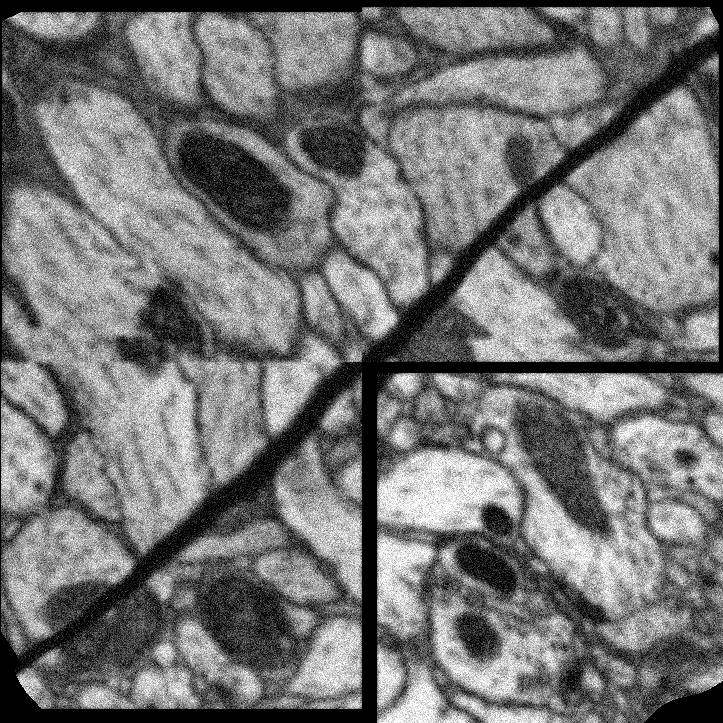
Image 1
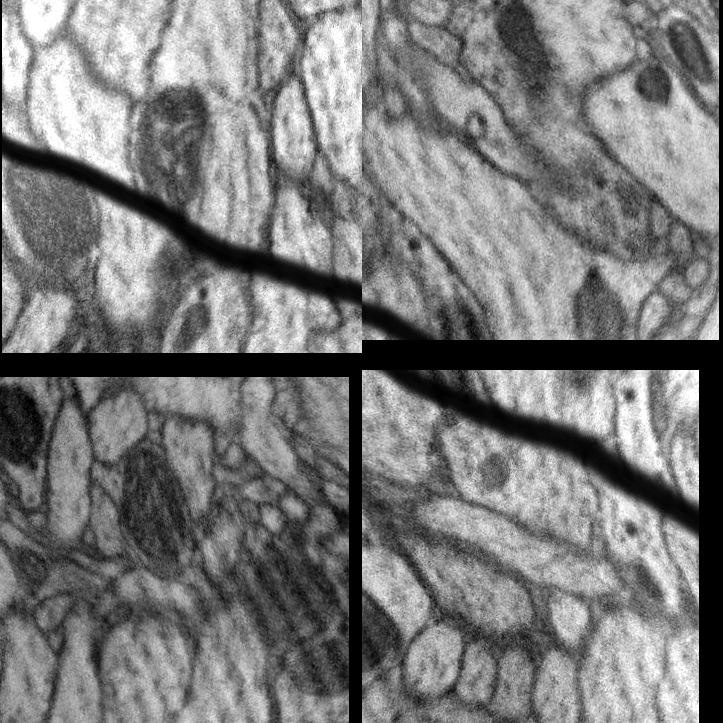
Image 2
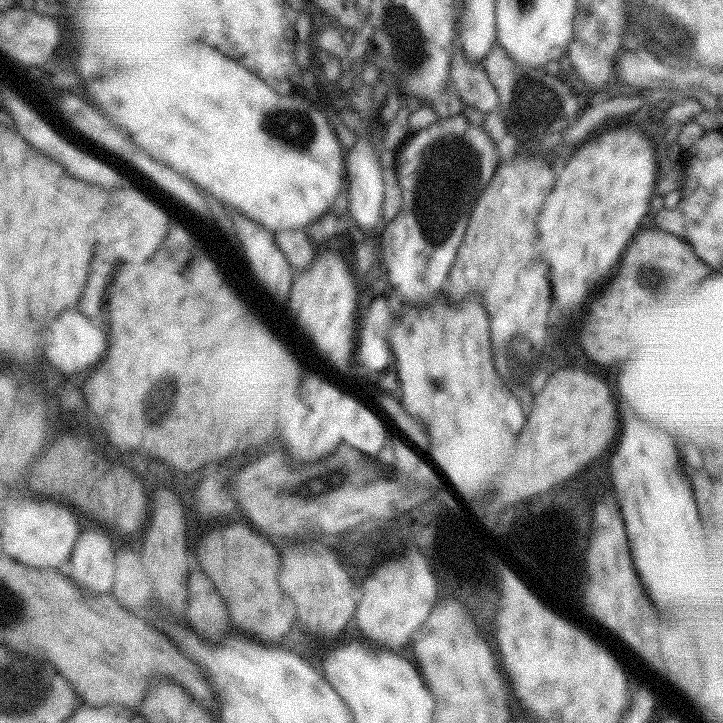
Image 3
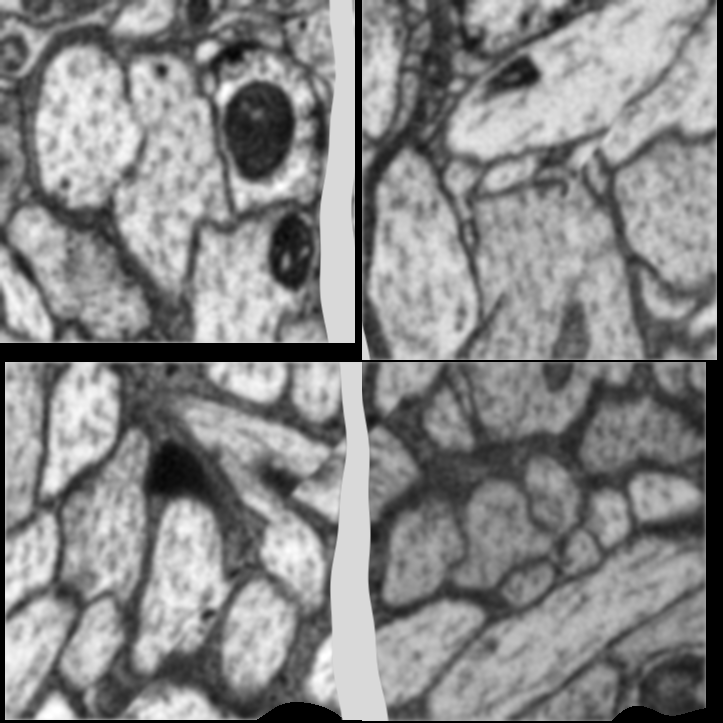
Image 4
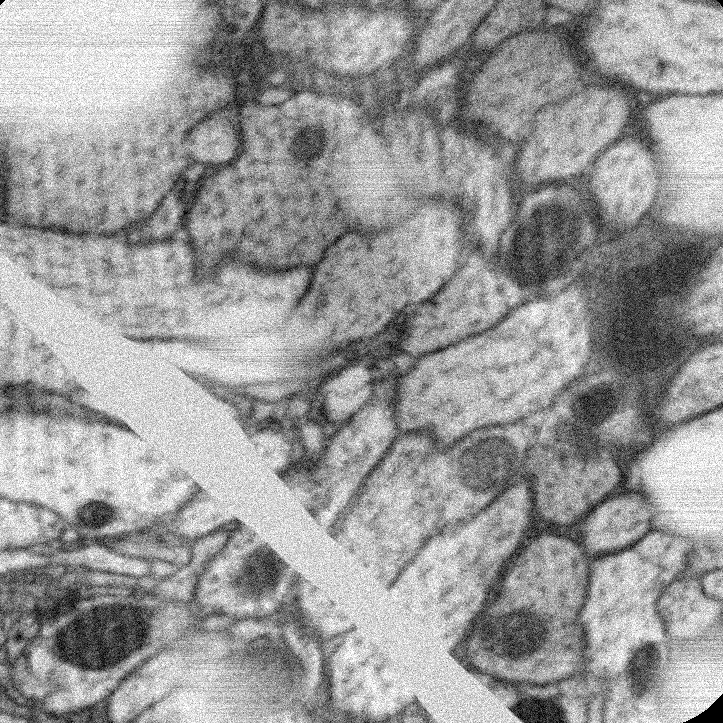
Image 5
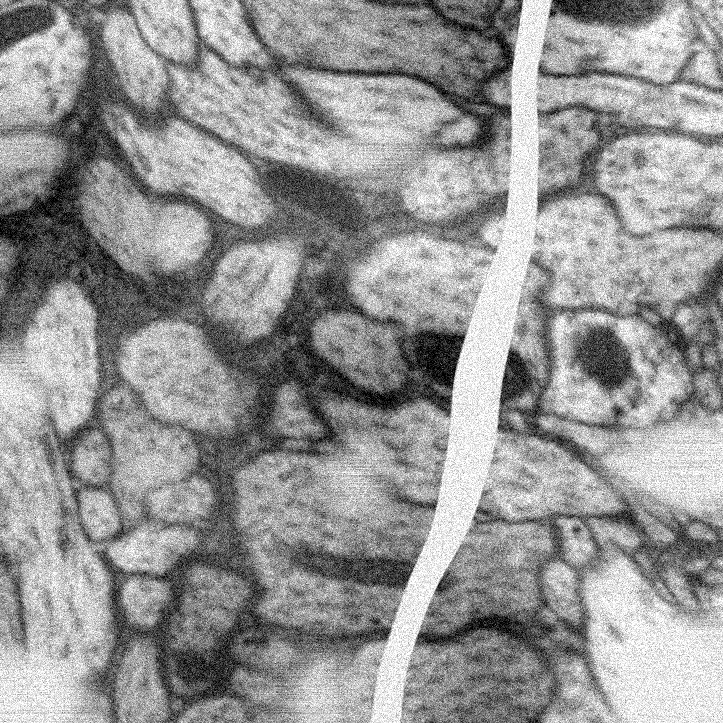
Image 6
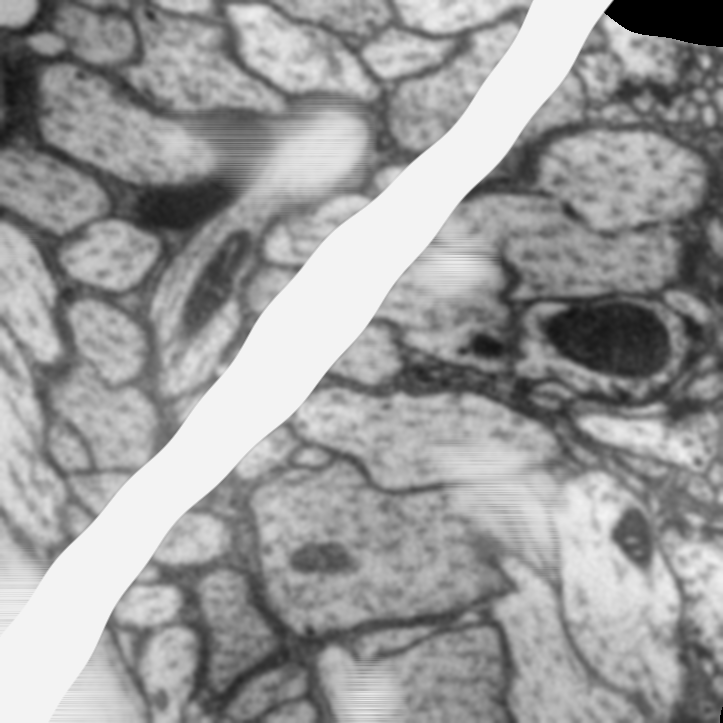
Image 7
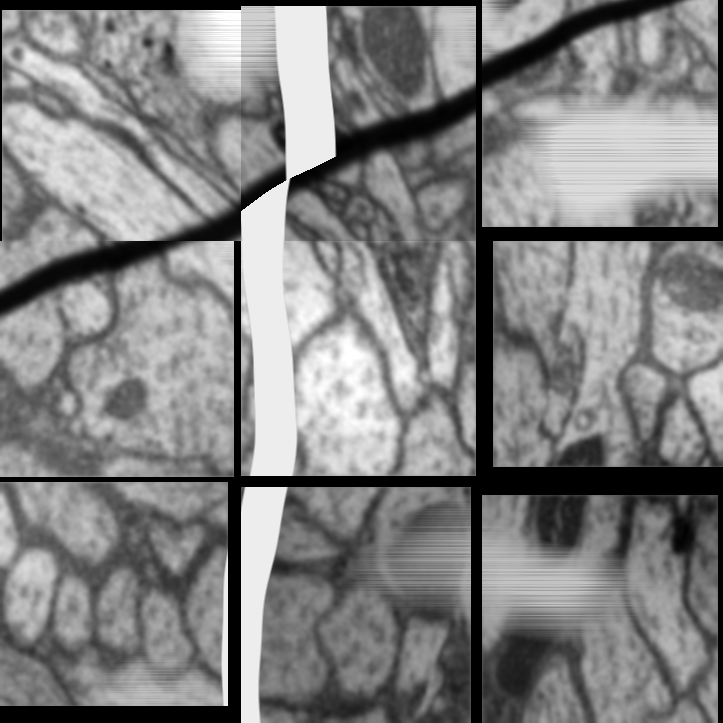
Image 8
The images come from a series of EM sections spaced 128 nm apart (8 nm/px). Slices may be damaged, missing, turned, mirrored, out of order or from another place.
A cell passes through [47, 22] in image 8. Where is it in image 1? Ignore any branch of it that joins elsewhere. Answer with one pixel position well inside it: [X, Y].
[673, 519]

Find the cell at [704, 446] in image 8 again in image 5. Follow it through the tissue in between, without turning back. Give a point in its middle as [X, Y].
[617, 524]

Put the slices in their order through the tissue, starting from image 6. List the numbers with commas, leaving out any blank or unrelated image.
6, 4, 7, 3, 5, 8, 2, 1

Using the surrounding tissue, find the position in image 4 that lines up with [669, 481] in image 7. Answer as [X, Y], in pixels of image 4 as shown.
[411, 75]

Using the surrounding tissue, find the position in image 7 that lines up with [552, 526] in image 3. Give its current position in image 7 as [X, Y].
[227, 136]

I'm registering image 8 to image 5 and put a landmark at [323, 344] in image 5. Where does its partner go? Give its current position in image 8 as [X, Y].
[364, 287]

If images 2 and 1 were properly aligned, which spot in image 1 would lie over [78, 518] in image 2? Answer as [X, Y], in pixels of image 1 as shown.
[350, 579]

